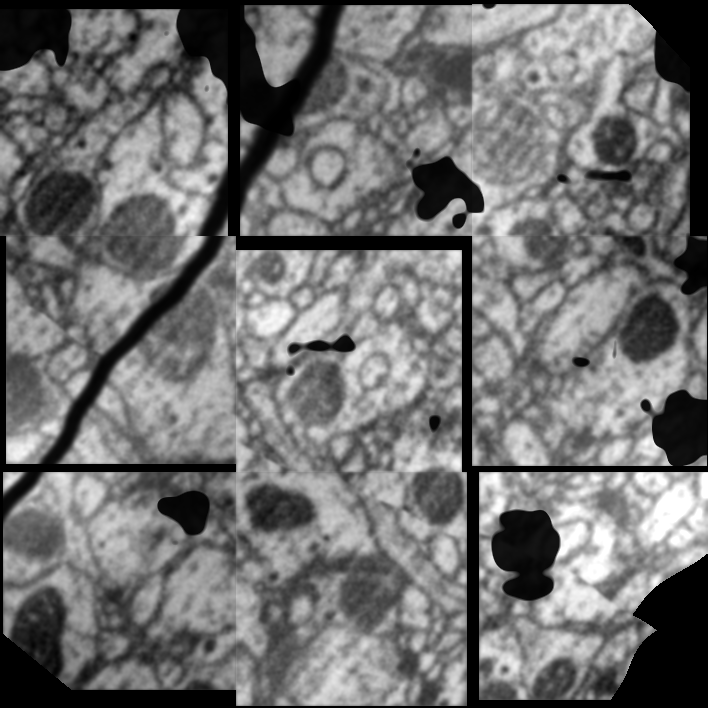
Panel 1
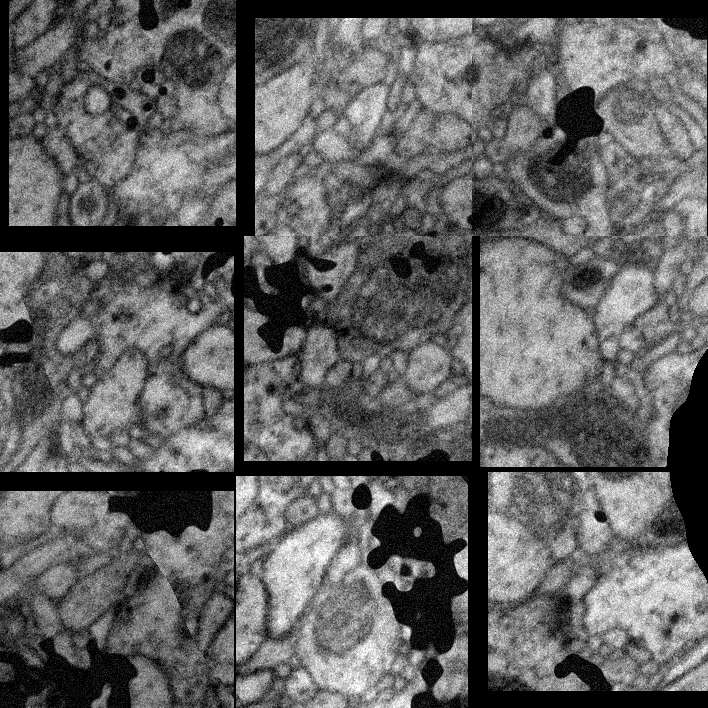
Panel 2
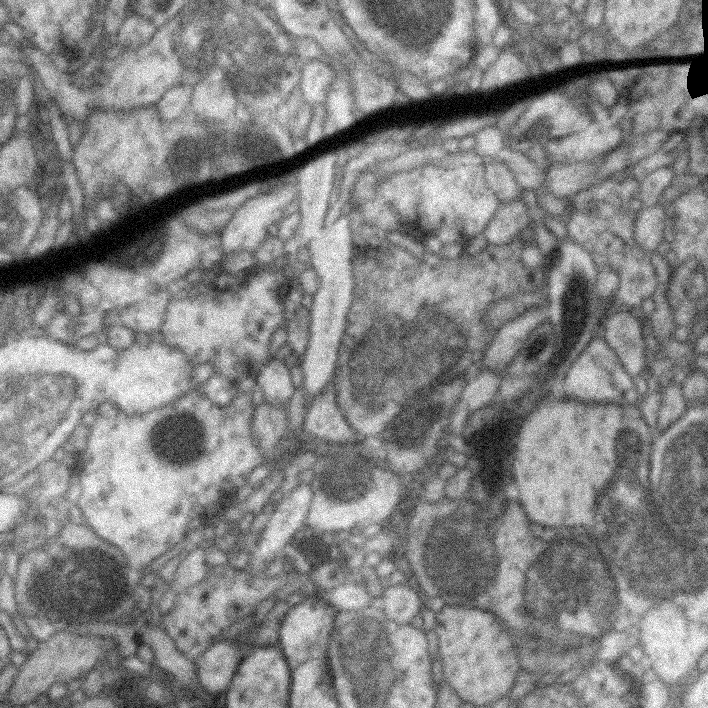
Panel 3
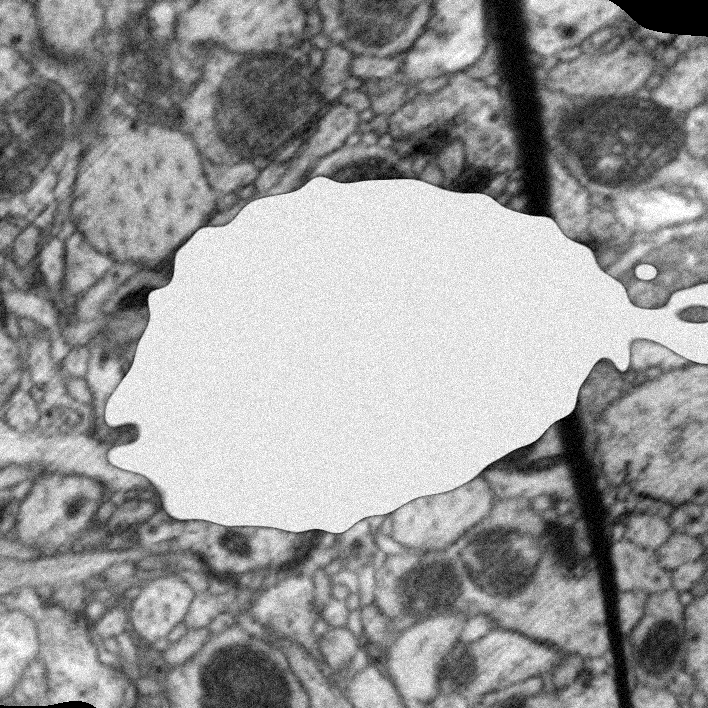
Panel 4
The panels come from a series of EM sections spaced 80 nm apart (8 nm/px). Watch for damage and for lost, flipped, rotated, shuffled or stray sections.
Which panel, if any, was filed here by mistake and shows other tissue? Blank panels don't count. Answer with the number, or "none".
1

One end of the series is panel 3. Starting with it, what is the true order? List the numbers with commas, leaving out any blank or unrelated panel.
3, 4, 2

